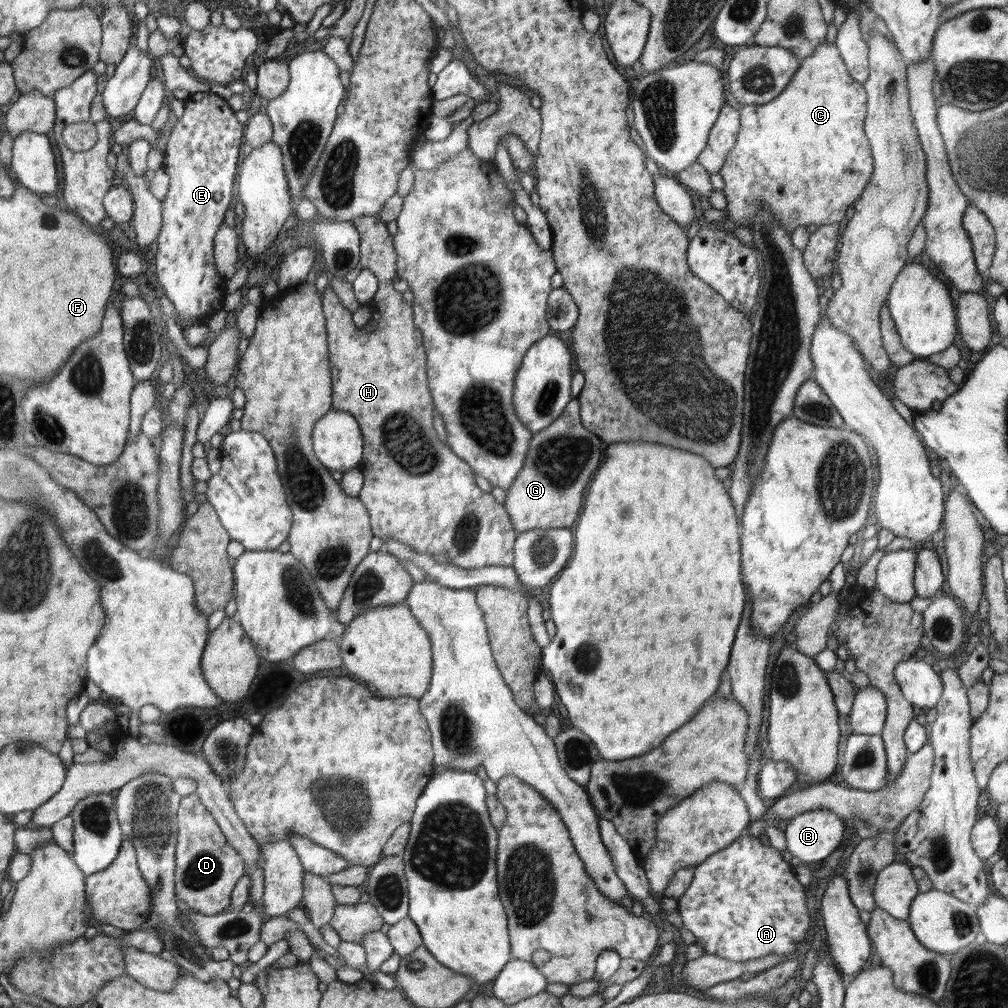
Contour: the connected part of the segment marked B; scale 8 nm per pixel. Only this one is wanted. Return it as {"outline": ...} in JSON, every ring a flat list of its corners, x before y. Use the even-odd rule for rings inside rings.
{"outline":[[812,810,800,814,784,830,786,846,792,857,800,858,802,864,805,862,820,863,830,857,834,850,838,849,844,834,844,822,836,814,828,810]]}

